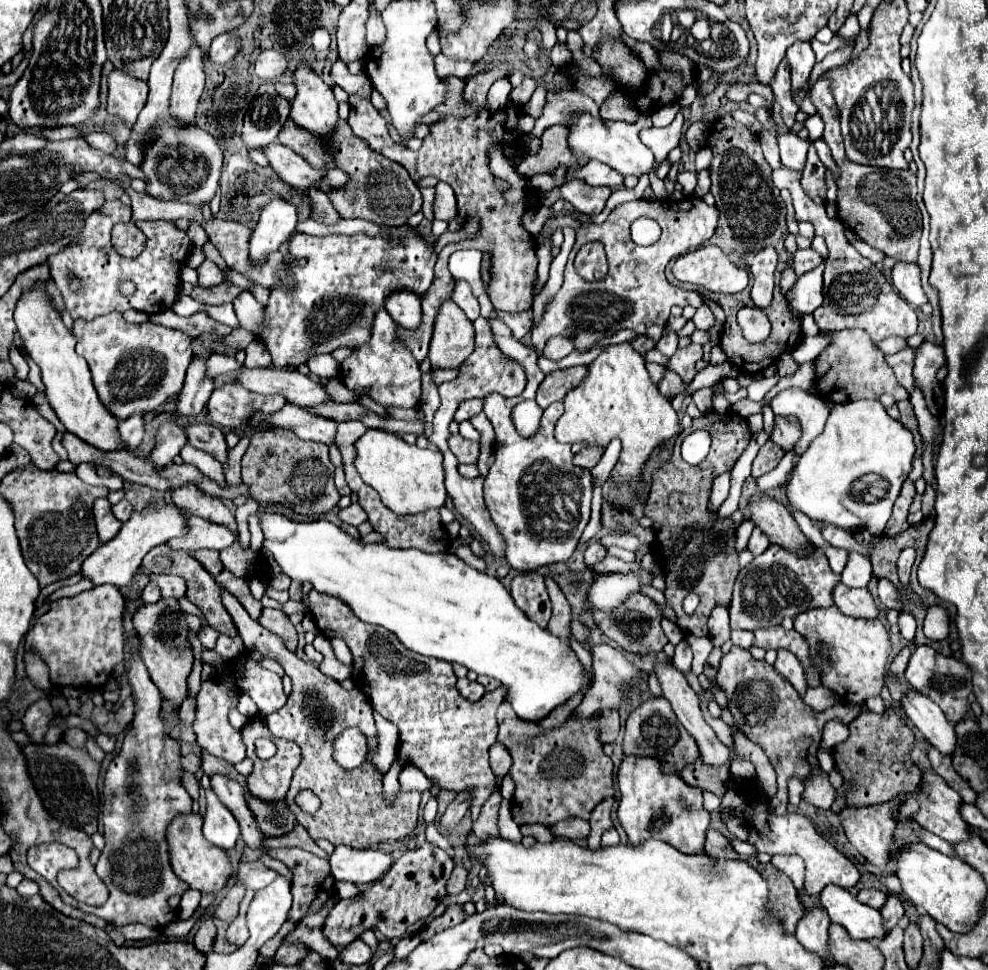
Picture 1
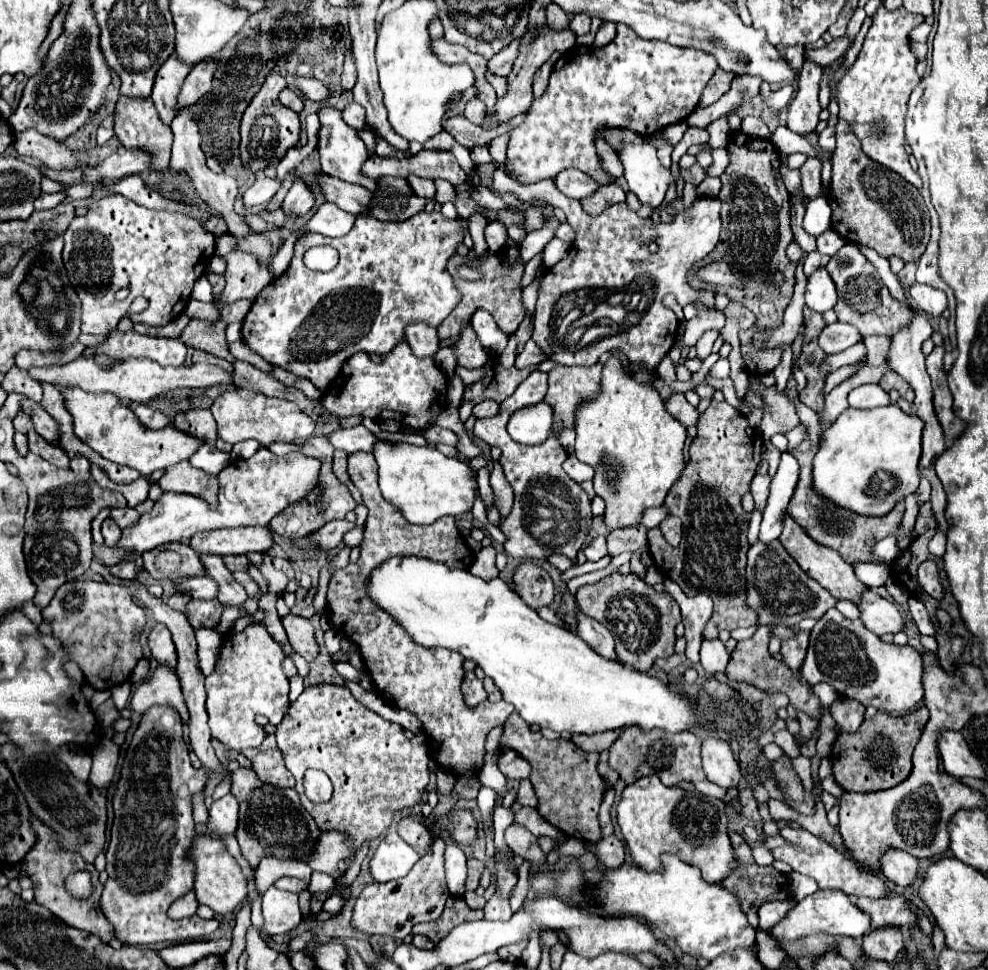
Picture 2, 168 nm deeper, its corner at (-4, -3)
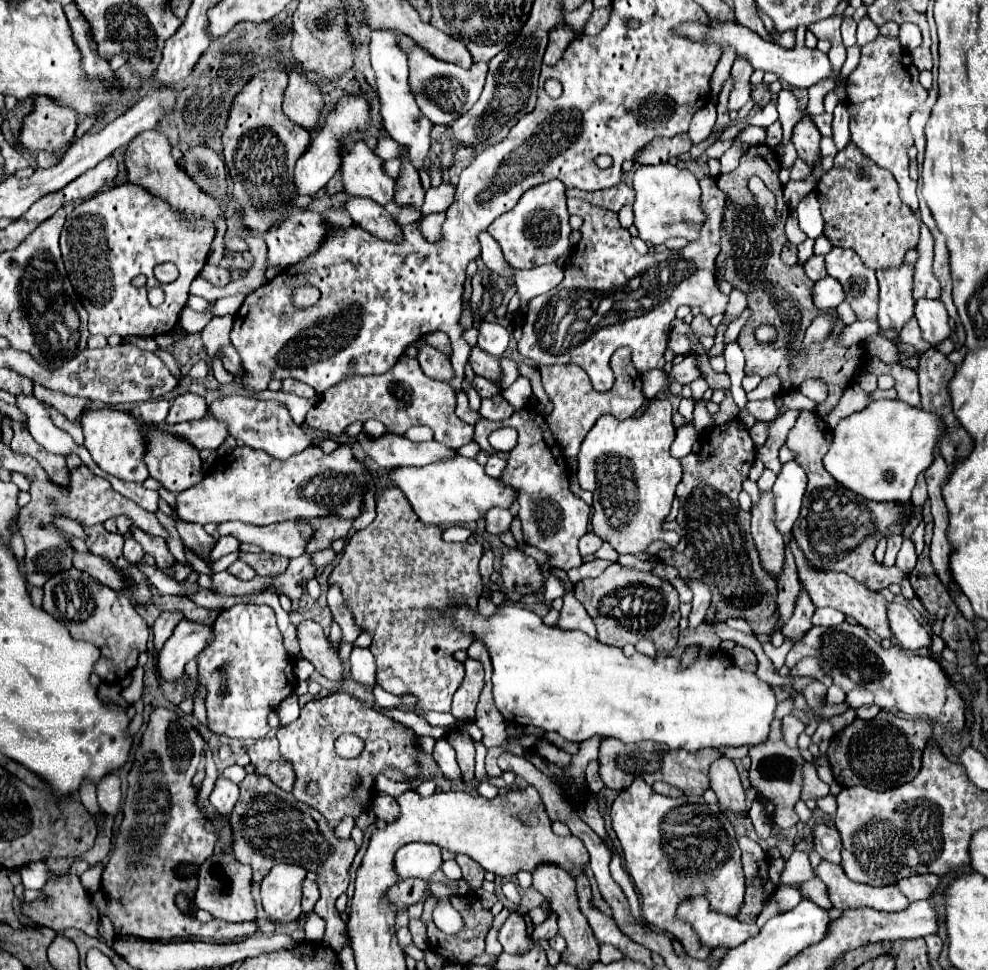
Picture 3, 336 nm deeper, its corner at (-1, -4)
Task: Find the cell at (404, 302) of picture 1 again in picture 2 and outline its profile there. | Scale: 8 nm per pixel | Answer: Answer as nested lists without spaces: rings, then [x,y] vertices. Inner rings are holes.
[[[411,324],[407,326],[407,342],[415,356],[419,358],[435,358],[439,350],[439,336],[437,330],[427,324]]]

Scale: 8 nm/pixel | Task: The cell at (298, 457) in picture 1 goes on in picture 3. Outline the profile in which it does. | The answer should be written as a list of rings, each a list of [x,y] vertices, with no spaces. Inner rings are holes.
[[[326,515],[326,517],[316,517],[308,521],[314,529],[308,545],[306,545],[306,553],[316,553],[322,551],[326,547],[332,545],[334,539],[338,537],[346,537],[354,519],[344,519],[338,515]]]

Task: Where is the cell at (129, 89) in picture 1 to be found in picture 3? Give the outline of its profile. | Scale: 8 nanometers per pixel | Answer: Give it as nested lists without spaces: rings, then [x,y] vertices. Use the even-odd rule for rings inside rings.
[[[148,129],[148,131],[138,133],[126,145],[126,153],[124,153],[124,165],[128,169],[128,181],[148,189],[150,193],[154,193],[158,197],[164,197],[174,209],[184,211],[188,217],[208,217],[210,221],[214,221],[216,217],[222,217],[222,209],[218,207],[218,203],[208,193],[204,193],[186,173],[182,173],[178,169],[170,149],[172,149],[172,145],[162,131]]]

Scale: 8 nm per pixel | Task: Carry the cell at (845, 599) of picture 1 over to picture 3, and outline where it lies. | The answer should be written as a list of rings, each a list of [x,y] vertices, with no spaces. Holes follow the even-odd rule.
[[[888,603],[886,609],[892,635],[902,649],[920,649],[932,643],[932,633],[918,621],[918,617],[902,603]]]

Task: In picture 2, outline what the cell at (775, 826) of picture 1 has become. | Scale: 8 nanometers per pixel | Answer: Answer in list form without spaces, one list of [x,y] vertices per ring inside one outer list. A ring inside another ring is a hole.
[[[789,828],[789,830],[781,830],[781,836],[789,842],[793,842],[795,846],[783,846],[783,848],[775,848],[773,856],[775,860],[783,860],[789,866],[793,866],[795,872],[801,872],[813,880],[817,880],[821,890],[843,890],[847,896],[859,898],[859,896],[869,896],[869,898],[887,898],[891,894],[891,888],[887,884],[887,880],[879,878],[877,874],[867,874],[861,872],[843,852],[839,852],[837,848],[833,848],[831,844],[827,844],[825,840],[813,836],[811,832],[803,830],[803,828]]]

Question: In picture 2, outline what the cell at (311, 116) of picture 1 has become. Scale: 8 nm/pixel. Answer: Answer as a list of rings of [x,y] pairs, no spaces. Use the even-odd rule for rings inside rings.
[[[327,102],[319,110],[319,120],[321,120],[321,130],[319,130],[319,146],[317,146],[317,150],[321,154],[321,168],[323,168],[323,172],[327,176],[333,176],[333,178],[339,178],[339,180],[345,180],[345,182],[361,184],[361,186],[365,186],[367,190],[373,192],[377,188],[377,180],[375,178],[367,178],[361,172],[363,164],[369,158],[369,152],[367,152],[363,140],[357,136],[357,132],[353,128],[349,128],[343,122],[341,112],[335,110]]]

